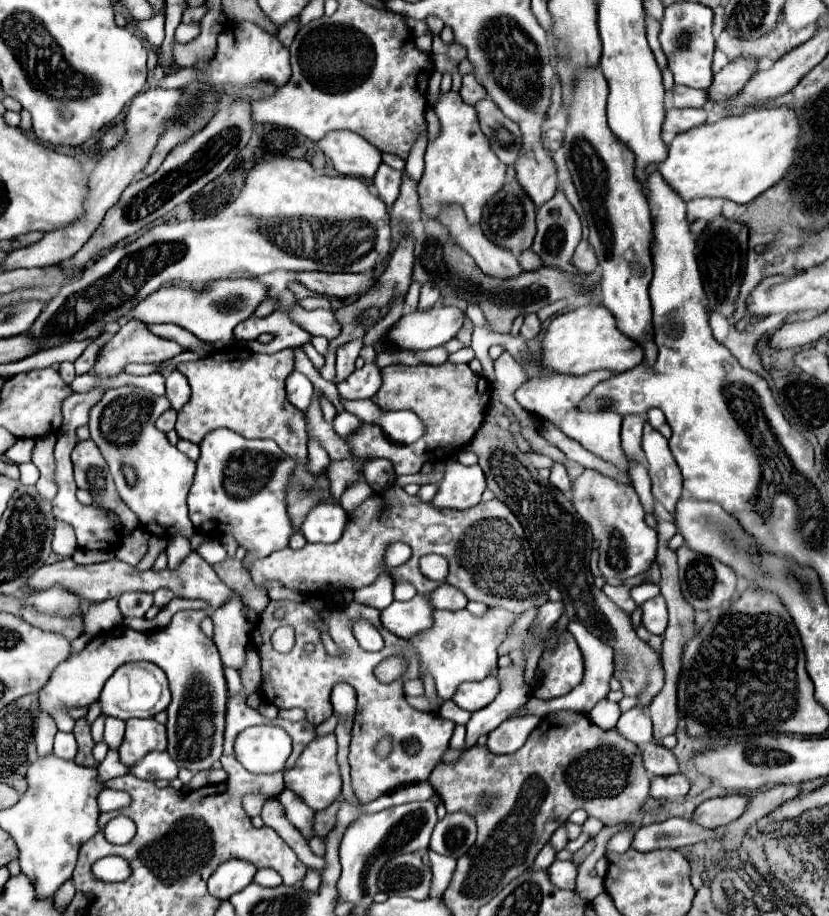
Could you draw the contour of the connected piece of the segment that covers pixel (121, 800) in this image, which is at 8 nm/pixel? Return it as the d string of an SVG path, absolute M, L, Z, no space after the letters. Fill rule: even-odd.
M103 790L97 796L97 806L101 812L109 812L109 810L117 810L129 804L129 796L125 796L123 792L117 790Z

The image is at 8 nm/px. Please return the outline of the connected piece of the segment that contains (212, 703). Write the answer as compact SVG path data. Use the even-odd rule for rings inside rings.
M182 610L174 614L169 626L157 632L135 632L125 626L117 626L105 634L93 638L79 654L61 662L47 686L39 692L41 710L49 712L61 732L71 732L75 720L69 718L63 708L89 706L101 694L105 680L125 662L153 662L157 664L167 680L173 700L167 708L167 752L177 766L191 772L209 770L223 752L223 732L227 714L227 680L223 664L214 642L201 630L200 624L208 616L205 610Z

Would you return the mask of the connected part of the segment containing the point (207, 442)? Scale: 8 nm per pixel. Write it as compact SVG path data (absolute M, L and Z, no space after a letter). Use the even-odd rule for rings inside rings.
M215 430L207 434L199 446L201 456L197 460L195 482L187 496L189 518L195 528L225 528L225 534L231 534L249 552L243 562L245 568L251 560L285 548L287 538L295 530L291 530L283 494L295 462L291 462L275 442L247 440L231 430Z

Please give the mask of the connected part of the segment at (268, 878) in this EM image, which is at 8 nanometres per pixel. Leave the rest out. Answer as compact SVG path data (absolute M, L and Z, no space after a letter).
M263 868L263 870L257 870L255 878L253 878L255 884L263 886L263 888L275 888L275 886L281 886L281 878L275 870L271 868Z

